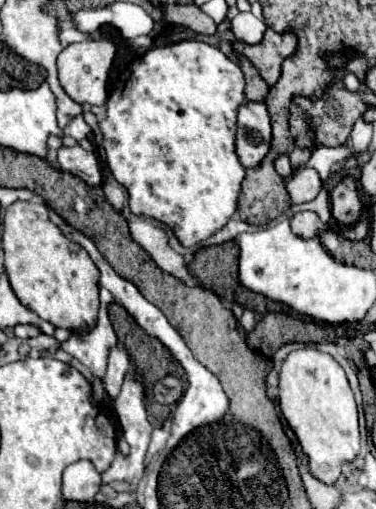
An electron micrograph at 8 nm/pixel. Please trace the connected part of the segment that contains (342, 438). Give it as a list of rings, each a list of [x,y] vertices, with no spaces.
[[[313,344],[289,353],[279,371],[279,407],[309,457],[311,475],[327,485],[335,483],[343,463],[351,463],[359,453],[357,405],[343,367]]]

